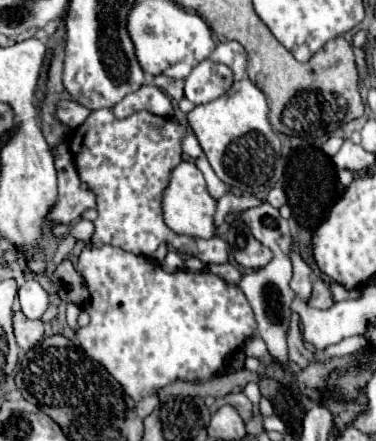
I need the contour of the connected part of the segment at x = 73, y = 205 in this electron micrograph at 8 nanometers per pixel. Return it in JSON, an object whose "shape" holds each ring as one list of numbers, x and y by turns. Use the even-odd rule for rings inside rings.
{"shape":[[60,142,54,146,52,154,58,170,58,198,44,218,44,228,48,228,50,224,72,224,86,208,96,206,94,192,80,188,80,178,74,170,68,146]]}

